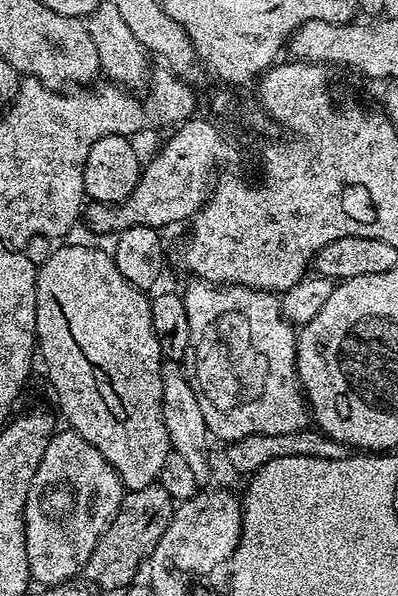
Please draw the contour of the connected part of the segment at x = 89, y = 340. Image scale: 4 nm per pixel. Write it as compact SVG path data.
M57 245L53 254L45 263L41 264L36 272L36 348L38 358L44 361L44 370L48 373L48 382L56 393L56 402L60 405L58 414L64 418L69 427L81 434L118 472L121 482L128 490L137 490L153 485L160 477L160 469L170 452L166 424L162 424L162 376L160 368L162 355L158 348L158 336L154 336L154 324L150 320L152 307L149 295L140 290L122 272L118 272L118 264L113 260L107 249L99 250L96 246L61 246Z

